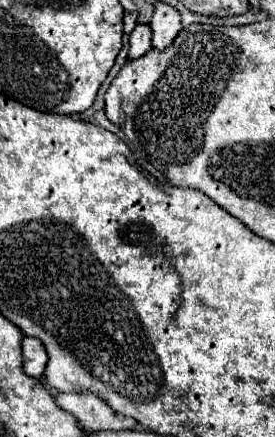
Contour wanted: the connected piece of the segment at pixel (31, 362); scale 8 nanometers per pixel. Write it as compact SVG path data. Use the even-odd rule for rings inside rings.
M24 337L22 351L24 351L24 371L32 377L42 377L46 363L48 363L44 343L40 339L34 339L34 337Z

